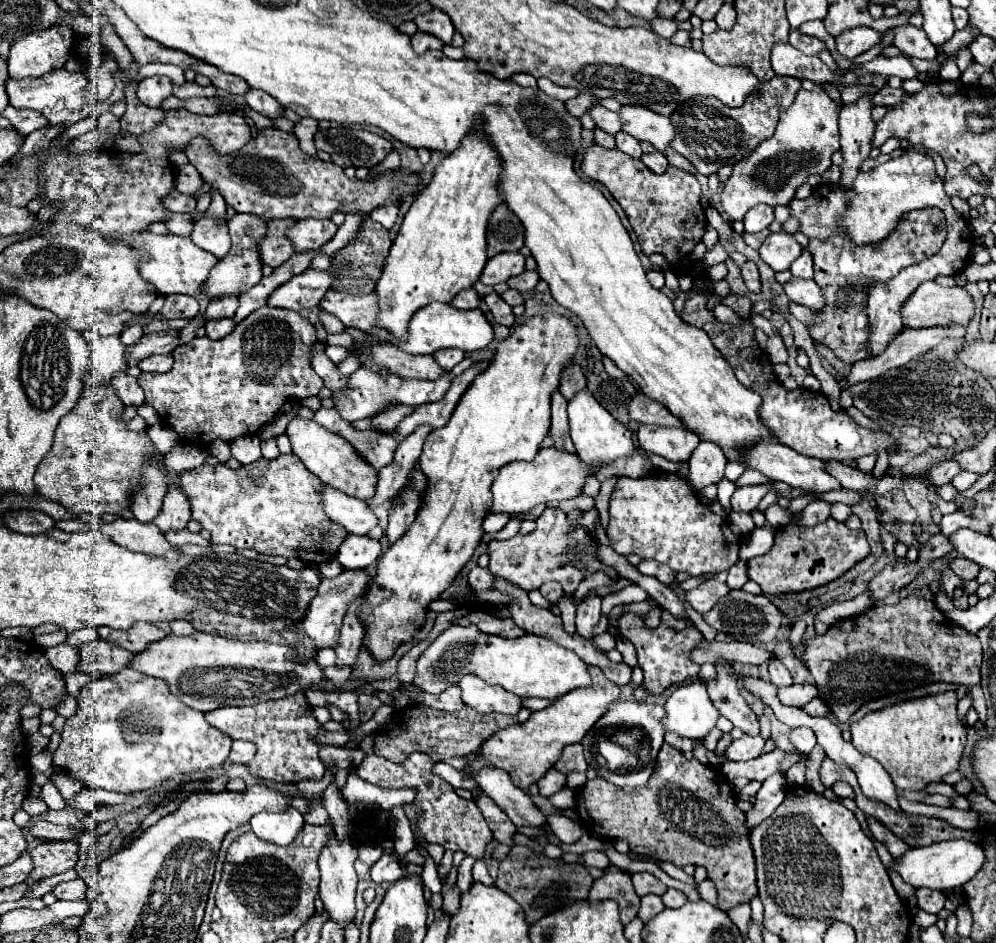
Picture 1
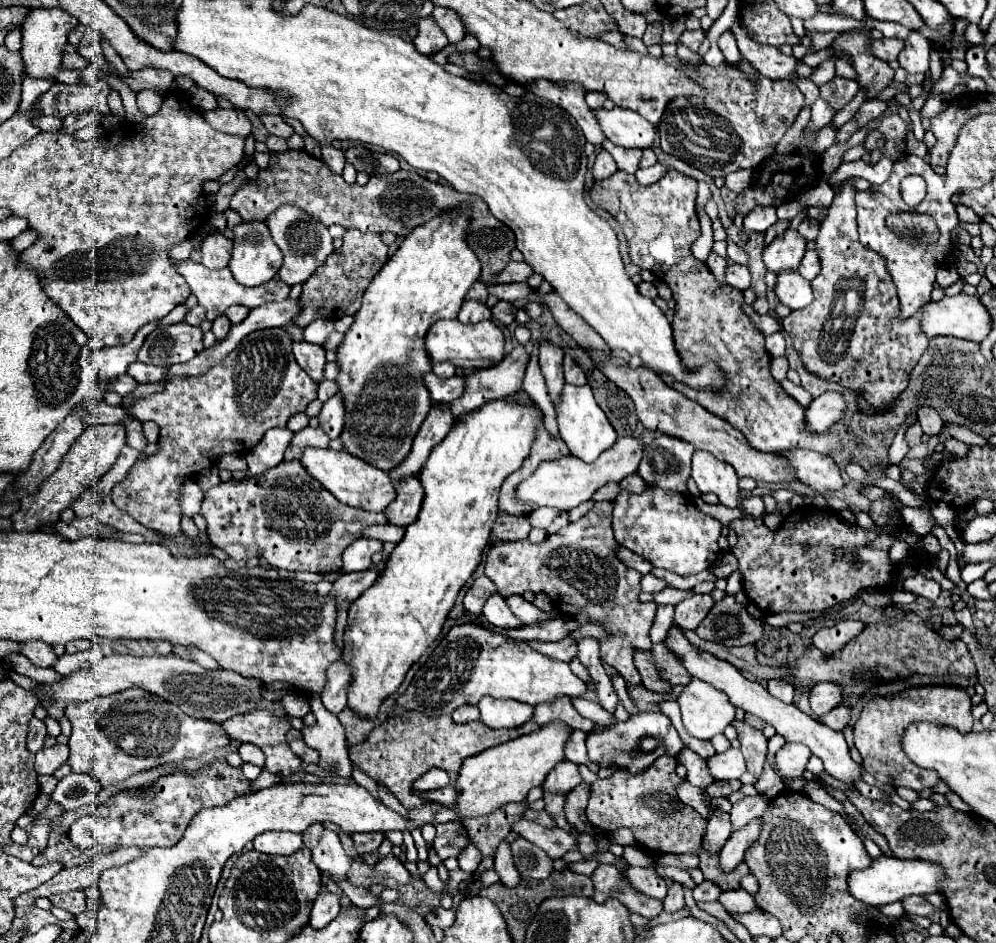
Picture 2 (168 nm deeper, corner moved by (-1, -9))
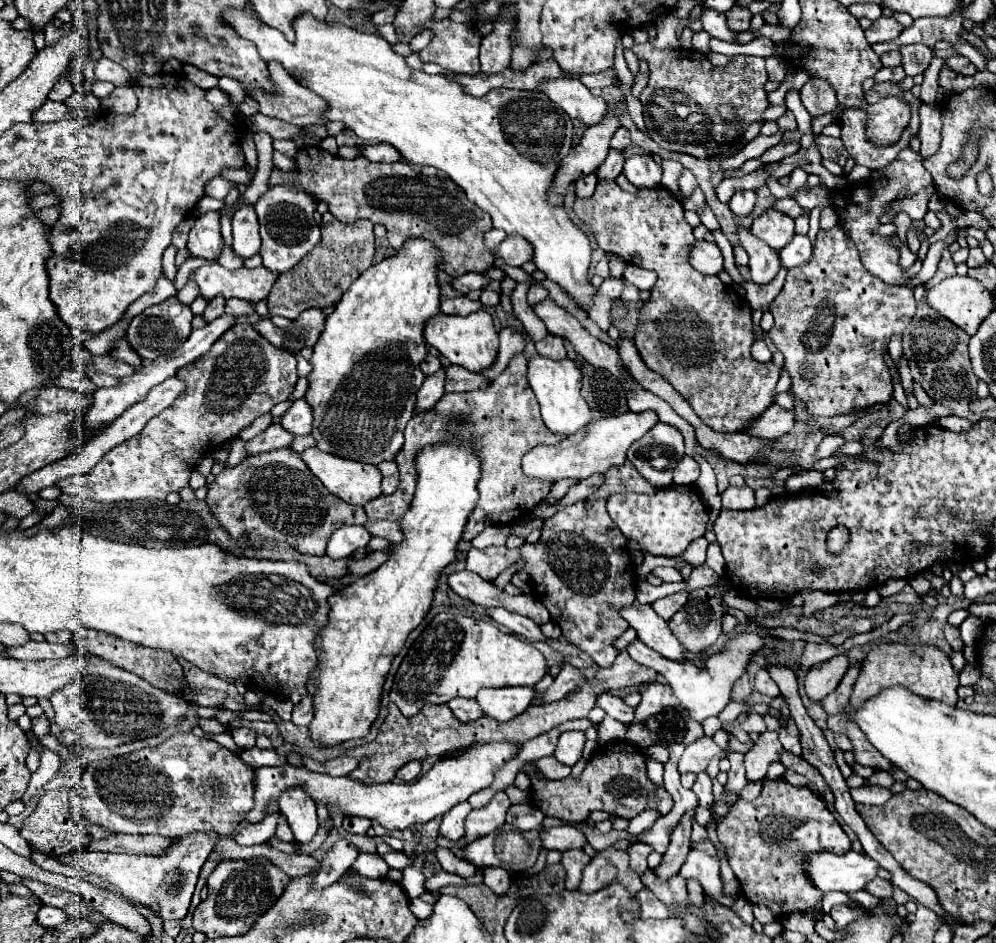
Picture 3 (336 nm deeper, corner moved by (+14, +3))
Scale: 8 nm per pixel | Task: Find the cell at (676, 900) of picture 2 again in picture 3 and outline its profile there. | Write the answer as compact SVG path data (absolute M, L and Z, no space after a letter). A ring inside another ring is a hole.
M695 809L691 811L685 811L683 817L679 819L677 827L673 829L671 833L671 843L663 855L663 863L661 867L653 869L659 877L667 879L667 877L673 877L679 873L687 853L691 851L689 849L689 837L691 837L691 825L693 825L693 815L695 815Z

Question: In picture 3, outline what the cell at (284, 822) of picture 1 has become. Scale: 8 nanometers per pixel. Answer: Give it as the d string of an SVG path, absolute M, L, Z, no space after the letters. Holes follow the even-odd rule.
M275 813L275 815L265 817L265 821L243 825L239 829L239 833L235 835L235 841L239 845L259 845L259 843L267 843L267 839L275 835L277 821L279 821L279 815Z

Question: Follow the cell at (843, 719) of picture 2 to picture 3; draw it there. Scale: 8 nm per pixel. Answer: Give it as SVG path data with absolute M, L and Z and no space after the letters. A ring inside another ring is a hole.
M853 663L853 665L849 667L849 671L845 673L843 681L839 683L839 687L821 701L823 707L825 707L825 711L827 711L829 715L837 715L837 713L843 711L843 707L847 705L847 701L849 701L849 697L851 697L851 691L853 691L853 685L855 685L855 681L857 681L859 671L861 671L861 663Z

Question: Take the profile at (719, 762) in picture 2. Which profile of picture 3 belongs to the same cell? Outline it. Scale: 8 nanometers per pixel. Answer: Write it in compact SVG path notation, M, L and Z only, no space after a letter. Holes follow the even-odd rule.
M701 737L697 741L693 741L693 745L689 745L679 763L677 763L677 769L681 775L685 773L701 773L705 771L705 767L709 765L709 761L713 757L719 757L723 759L725 757L725 751L711 739L711 737Z

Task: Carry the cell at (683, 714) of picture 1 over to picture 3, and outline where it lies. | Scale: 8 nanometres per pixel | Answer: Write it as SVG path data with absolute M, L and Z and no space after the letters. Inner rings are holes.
M741 633L741 635L733 635L727 643L725 643L725 649L723 653L715 653L715 655L709 655L709 661L707 661L707 667L705 669L699 669L697 665L691 665L691 663L677 663L677 661L669 661L665 657L661 657L659 653L655 653L653 649L649 649L645 643L641 643L639 639L633 639L629 645L627 645L627 651L629 655L639 655L639 661L645 665L645 667L651 667L655 669L657 673L661 673L667 683L673 687L673 693L675 697L679 699L679 703L683 707L687 707L689 715L695 719L695 721L703 721L711 715L719 715L719 711L729 703L731 699L731 689L733 689L733 683L745 673L749 661L753 659L755 653L759 653L763 647L763 641L757 633Z

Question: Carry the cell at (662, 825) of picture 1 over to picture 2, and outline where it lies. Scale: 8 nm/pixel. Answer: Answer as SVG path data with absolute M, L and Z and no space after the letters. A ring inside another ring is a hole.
M664 755L638 775L630 775L628 771L616 771L608 779L598 779L596 783L590 785L586 817L594 827L602 831L616 831L616 829L628 827L634 833L636 843L646 851L696 853L700 857L698 869L704 873L708 881L716 883L722 891L736 891L740 889L740 879L750 873L748 865L742 861L736 869L726 873L720 867L718 853L708 853L702 847L708 819L704 819L700 813L696 813L696 809L692 809L690 805L684 805L676 797L678 785L684 783L684 779L678 777L676 773L676 765L678 765L676 757Z

